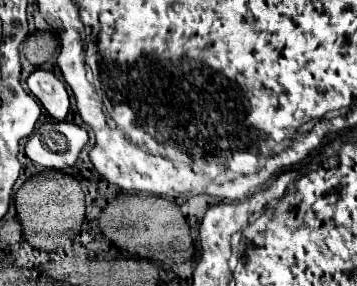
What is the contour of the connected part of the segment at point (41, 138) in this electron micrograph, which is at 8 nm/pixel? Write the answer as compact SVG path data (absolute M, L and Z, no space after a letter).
M45 122L29 136L29 140L25 144L25 154L33 162L41 164L43 168L65 170L65 168L69 168L77 162L77 156L83 150L83 146L87 144L87 140L89 140L87 130L77 126L77 124L71 124L71 122Z

